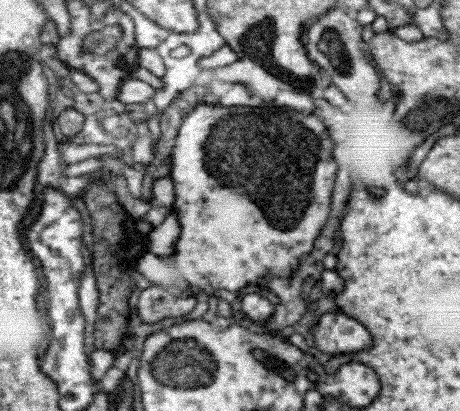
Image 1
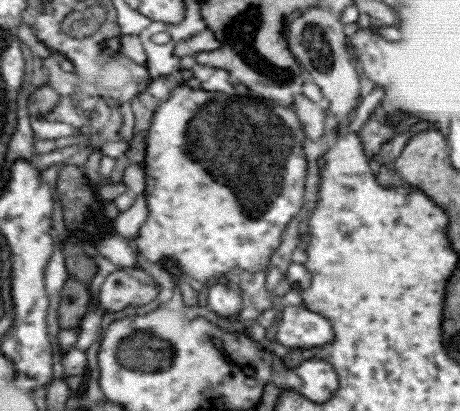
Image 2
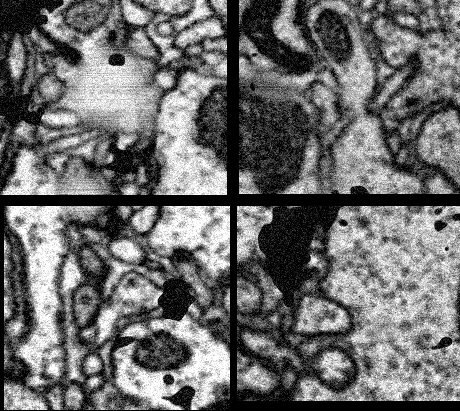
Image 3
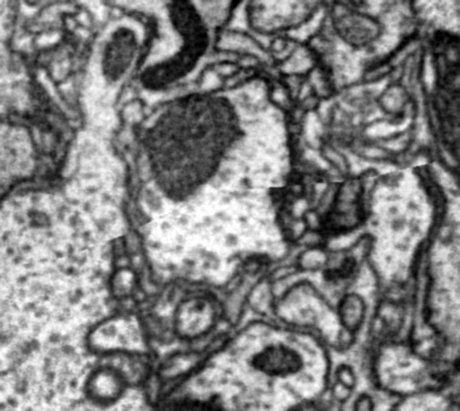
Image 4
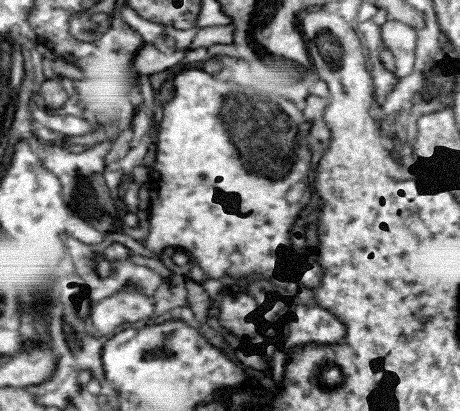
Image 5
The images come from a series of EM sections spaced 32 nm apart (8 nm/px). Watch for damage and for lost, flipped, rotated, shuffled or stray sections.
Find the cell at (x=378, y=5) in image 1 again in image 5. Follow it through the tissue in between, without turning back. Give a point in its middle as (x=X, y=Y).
(x=398, y=10)

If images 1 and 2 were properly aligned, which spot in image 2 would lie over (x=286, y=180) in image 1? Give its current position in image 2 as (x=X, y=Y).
(x=258, y=173)

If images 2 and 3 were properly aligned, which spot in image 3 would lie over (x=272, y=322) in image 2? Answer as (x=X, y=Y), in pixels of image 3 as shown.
(x=289, y=311)

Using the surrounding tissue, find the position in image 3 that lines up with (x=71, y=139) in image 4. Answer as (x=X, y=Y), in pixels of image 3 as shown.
(x=384, y=121)

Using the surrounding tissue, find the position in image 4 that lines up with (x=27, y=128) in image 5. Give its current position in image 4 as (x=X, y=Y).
(x=420, y=131)

